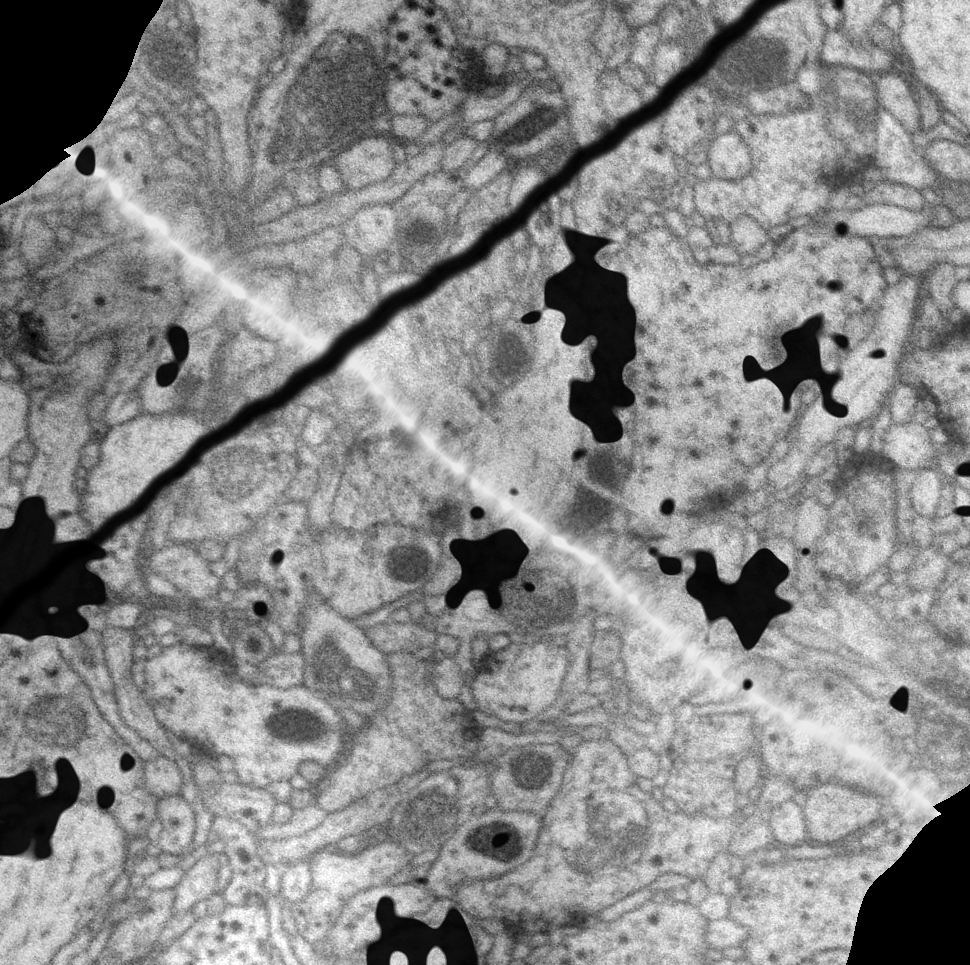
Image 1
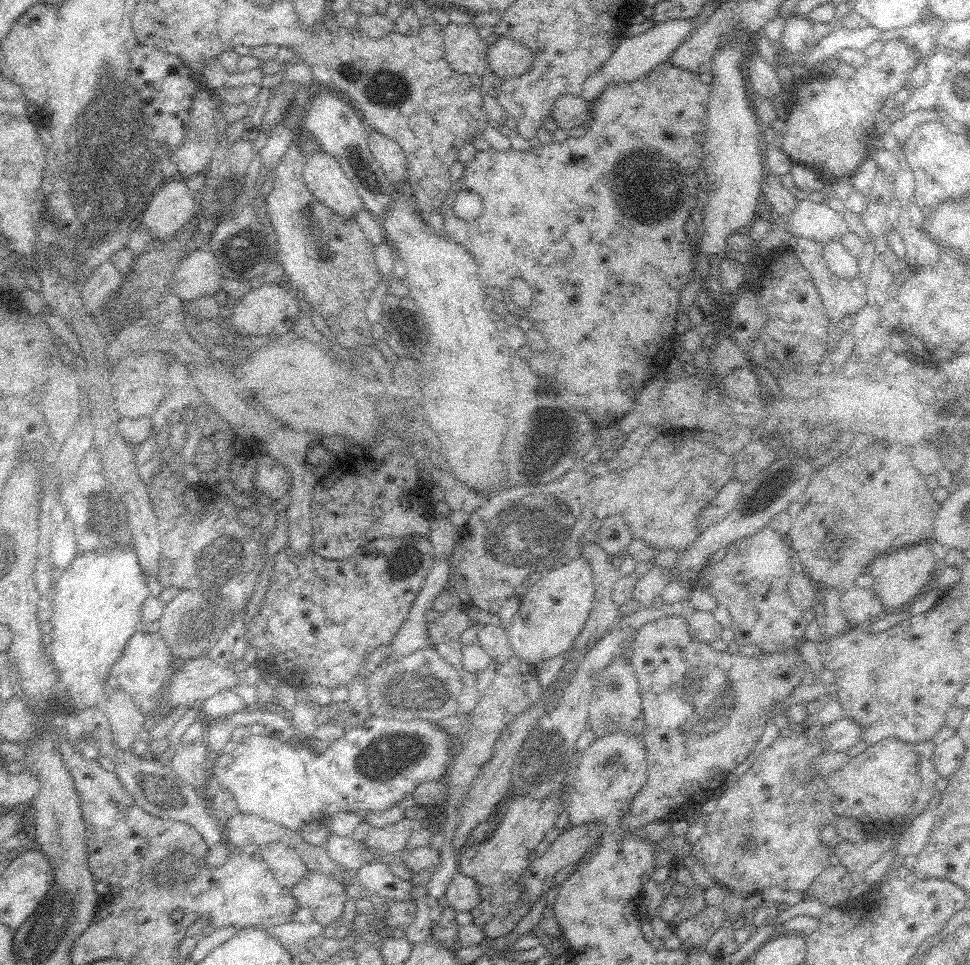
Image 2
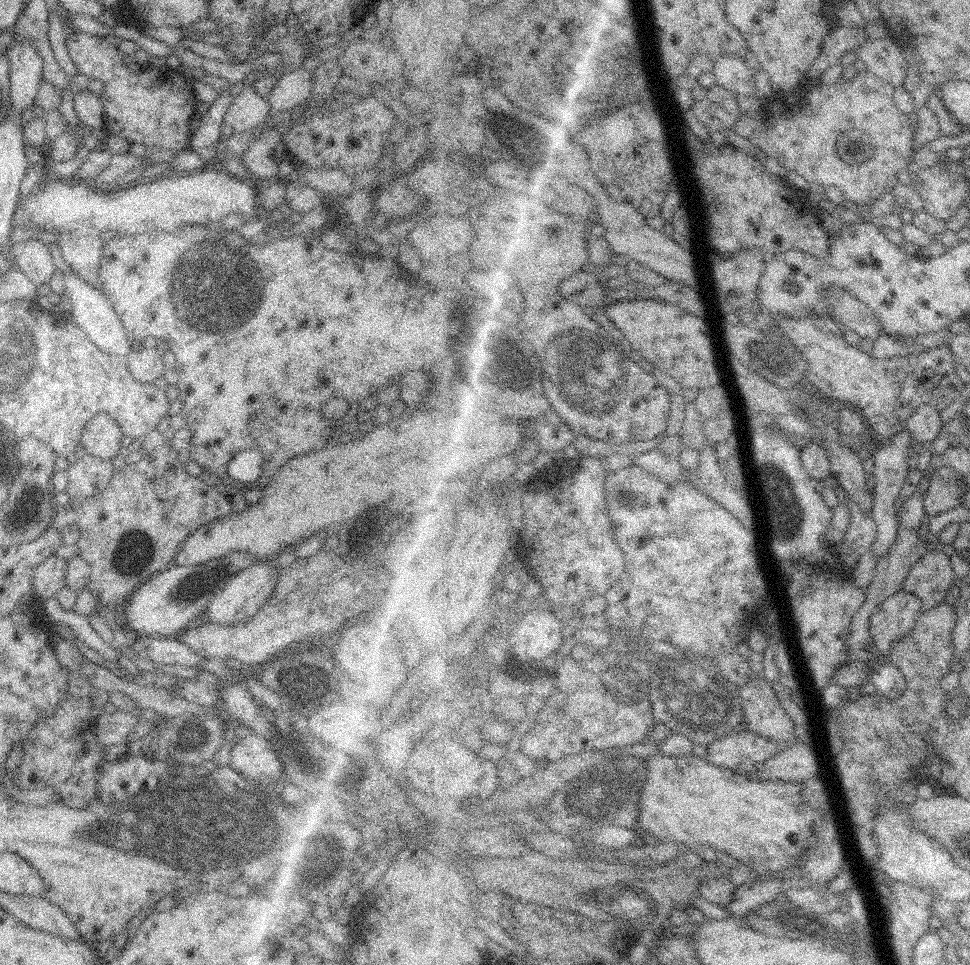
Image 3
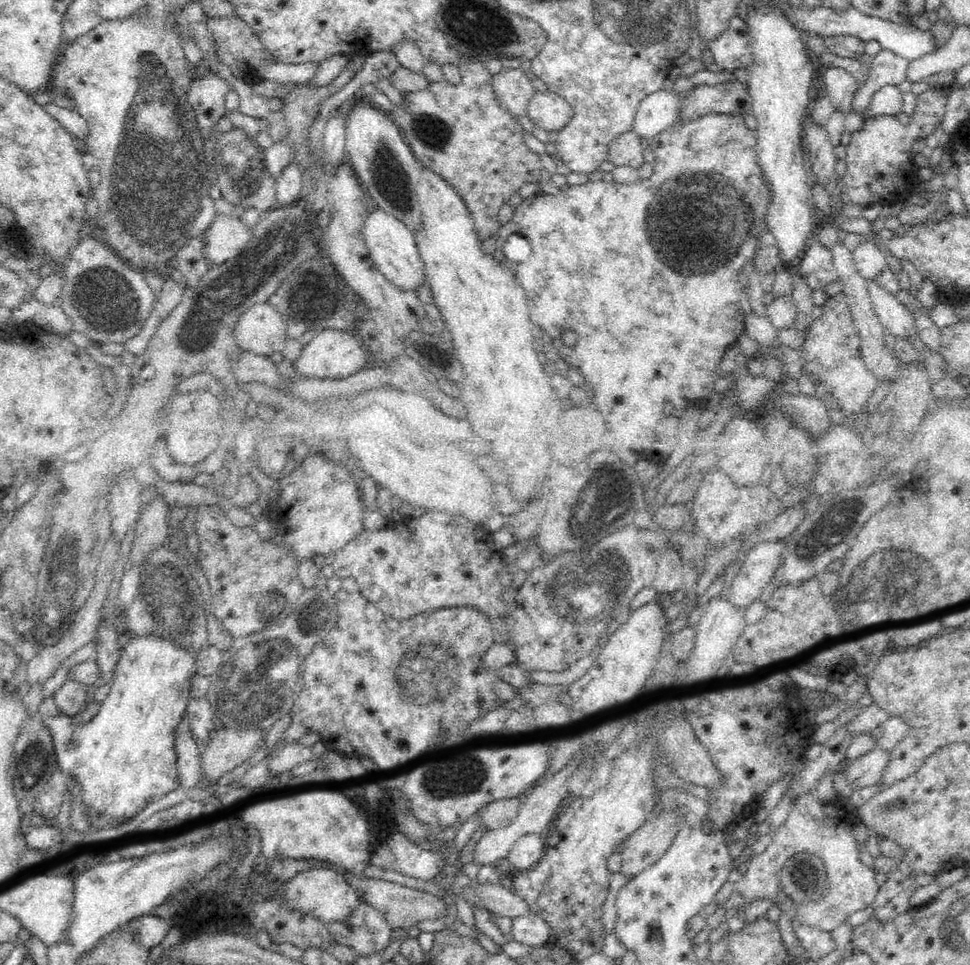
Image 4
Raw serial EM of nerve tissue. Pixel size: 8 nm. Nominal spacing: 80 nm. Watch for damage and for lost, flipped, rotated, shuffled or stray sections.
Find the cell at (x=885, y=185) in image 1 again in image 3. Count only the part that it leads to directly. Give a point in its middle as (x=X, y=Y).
(x=34, y=258)

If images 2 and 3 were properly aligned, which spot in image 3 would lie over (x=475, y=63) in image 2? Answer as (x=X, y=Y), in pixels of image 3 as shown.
(x=101, y=465)

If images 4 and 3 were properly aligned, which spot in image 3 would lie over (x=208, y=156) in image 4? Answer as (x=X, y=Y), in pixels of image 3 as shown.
(x=167, y=775)

